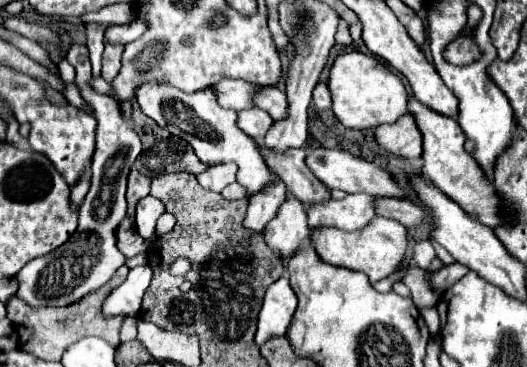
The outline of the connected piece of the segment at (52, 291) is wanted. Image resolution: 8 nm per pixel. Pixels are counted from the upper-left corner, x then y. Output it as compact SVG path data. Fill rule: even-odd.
M71 45L67 51L67 61L75 67L77 79L75 83L81 87L81 95L95 109L97 119L97 149L91 165L91 189L79 207L79 227L69 237L65 245L55 249L53 253L39 257L27 263L19 273L19 291L17 297L23 299L29 307L67 307L81 301L85 295L103 287L113 273L125 263L125 257L115 247L115 229L125 217L127 201L125 201L125 185L127 175L141 153L141 139L131 127L131 123L123 117L121 107L111 97L103 97L89 89L91 79L91 63L89 51L85 45Z

